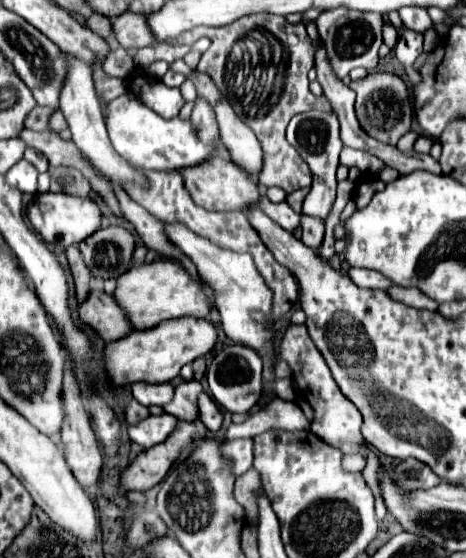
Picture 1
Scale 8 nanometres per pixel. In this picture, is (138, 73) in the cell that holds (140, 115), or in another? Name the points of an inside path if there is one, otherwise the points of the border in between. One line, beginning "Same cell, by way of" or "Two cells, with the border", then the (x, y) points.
Two cells, with the border (128, 93), (163, 118), (171, 119), (179, 115)

